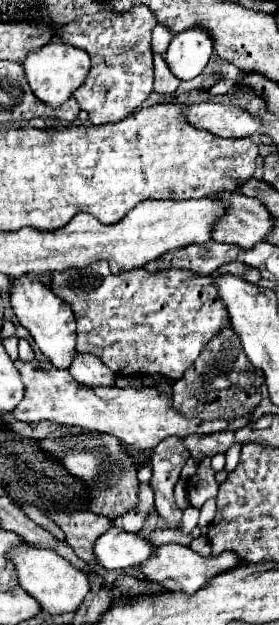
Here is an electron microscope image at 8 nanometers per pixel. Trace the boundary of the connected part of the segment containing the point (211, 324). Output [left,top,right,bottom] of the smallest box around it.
[50,261,230,379]

